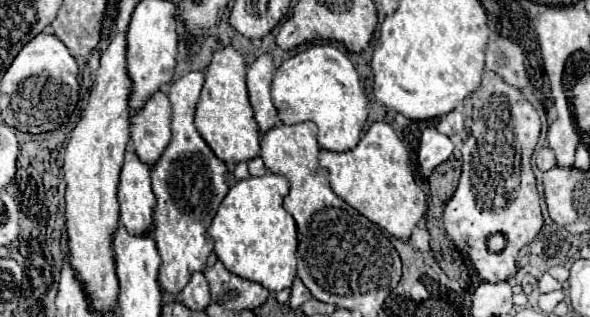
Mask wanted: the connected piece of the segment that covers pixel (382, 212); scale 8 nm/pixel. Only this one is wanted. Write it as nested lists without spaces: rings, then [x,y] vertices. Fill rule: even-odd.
[[[374,123],[352,151],[334,153],[322,149],[318,155],[320,171],[328,177],[332,191],[352,205],[366,219],[386,229],[398,239],[408,239],[428,209],[427,196],[416,185],[410,157],[398,135],[388,123]]]

